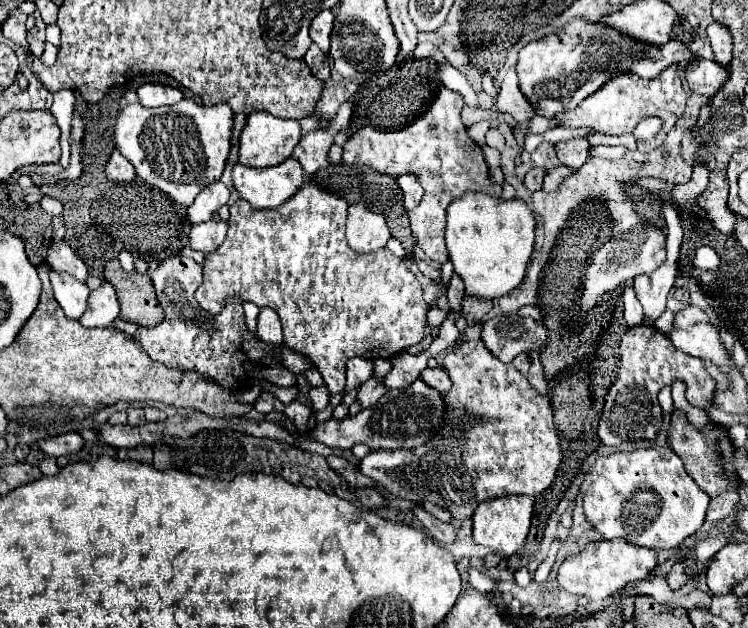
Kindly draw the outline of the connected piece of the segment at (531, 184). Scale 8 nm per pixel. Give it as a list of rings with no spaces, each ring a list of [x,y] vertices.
[[[532,168],[532,170],[526,174],[526,178],[524,178],[526,188],[528,188],[530,192],[538,192],[540,186],[542,186],[544,176],[546,176],[546,170],[544,170],[544,168]]]

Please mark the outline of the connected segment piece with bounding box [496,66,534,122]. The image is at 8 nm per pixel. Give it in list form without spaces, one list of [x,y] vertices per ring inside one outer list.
[[[514,66],[506,72],[506,76],[502,80],[502,88],[496,98],[496,104],[498,104],[500,112],[510,114],[518,122],[528,122],[534,116],[534,108],[528,104],[528,100],[522,96],[522,92],[518,88],[518,76]]]

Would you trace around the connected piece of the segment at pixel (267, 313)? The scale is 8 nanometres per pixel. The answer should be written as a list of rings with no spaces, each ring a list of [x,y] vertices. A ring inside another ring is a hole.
[[[262,308],[260,316],[258,316],[258,336],[266,344],[272,344],[272,346],[282,344],[282,326],[272,308]]]

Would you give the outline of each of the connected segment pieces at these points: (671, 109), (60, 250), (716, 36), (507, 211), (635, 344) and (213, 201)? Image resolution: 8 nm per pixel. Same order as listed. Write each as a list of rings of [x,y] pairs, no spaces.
[[[672,64],[670,68],[666,68],[656,80],[642,80],[638,76],[616,76],[610,82],[606,82],[600,92],[594,92],[592,96],[588,96],[586,100],[582,100],[576,110],[572,112],[564,112],[560,116],[556,116],[558,120],[562,120],[562,126],[592,126],[602,134],[610,134],[610,136],[620,136],[624,132],[634,132],[634,128],[638,126],[640,120],[644,120],[646,116],[658,116],[662,120],[662,128],[656,134],[656,138],[652,138],[650,142],[638,142],[640,152],[652,152],[654,148],[660,148],[668,130],[676,124],[676,120],[684,114],[684,106],[686,106],[686,94],[682,90],[682,82],[678,78],[678,66]]]
[[[58,240],[58,242],[54,242],[54,244],[48,248],[46,262],[48,262],[54,270],[70,272],[70,274],[76,276],[78,280],[86,282],[86,276],[88,276],[86,264],[74,254],[74,250],[72,250],[64,240]]]
[[[712,24],[708,30],[708,40],[710,40],[710,46],[716,54],[716,62],[718,64],[724,64],[724,68],[730,66],[730,52],[732,52],[732,38],[730,38],[730,32],[728,28],[720,30],[718,24]]]
[[[464,192],[464,196],[456,198],[448,206],[448,224],[446,224],[446,246],[450,252],[450,260],[454,262],[454,272],[460,274],[466,286],[468,296],[478,298],[498,298],[508,294],[510,290],[518,288],[524,280],[526,266],[530,262],[530,256],[534,252],[534,214],[526,206],[524,200],[512,198],[502,200],[488,192]]]
[[[646,324],[628,328],[620,338],[618,354],[620,354],[620,366],[616,370],[612,386],[606,392],[606,402],[598,424],[598,438],[602,444],[620,446],[624,442],[636,442],[640,438],[654,440],[656,432],[662,426],[662,408],[656,396],[658,390],[666,384],[672,384],[674,378],[680,378],[688,384],[686,398],[690,404],[702,406],[712,402],[716,382],[706,374],[702,360],[674,348],[670,338],[658,332],[656,328]]]
[[[218,180],[216,184],[208,184],[208,188],[204,188],[194,204],[188,208],[188,218],[192,224],[198,224],[198,222],[206,222],[212,218],[212,214],[224,206],[230,198],[230,190]]]

